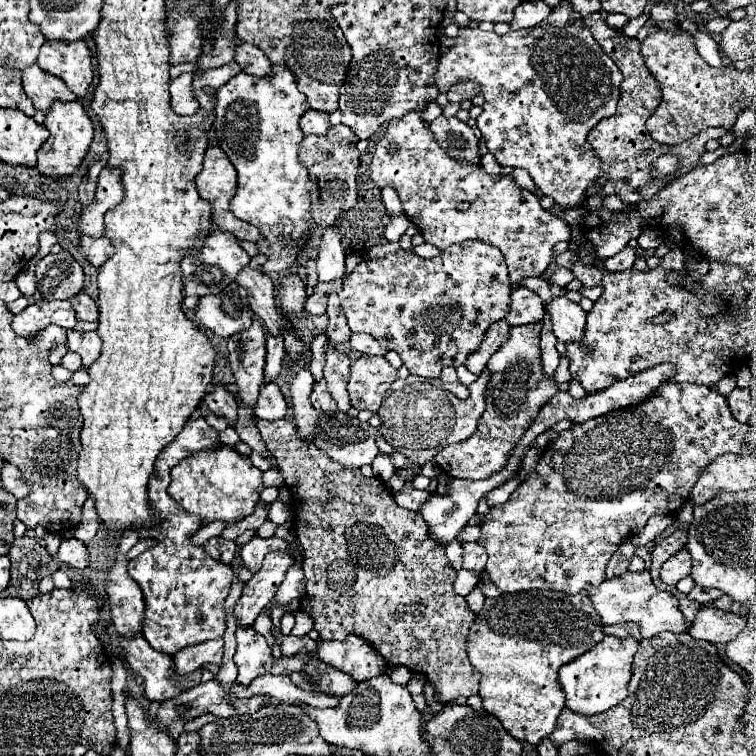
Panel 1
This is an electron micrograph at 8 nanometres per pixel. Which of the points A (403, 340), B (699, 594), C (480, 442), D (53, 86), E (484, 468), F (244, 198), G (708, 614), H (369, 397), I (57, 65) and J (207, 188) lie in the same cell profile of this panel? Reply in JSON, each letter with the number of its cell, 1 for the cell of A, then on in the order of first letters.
{"A":1,"B":2,"C":3,"D":4,"E":3,"F":5,"G":6,"H":7,"I":8,"J":9}

